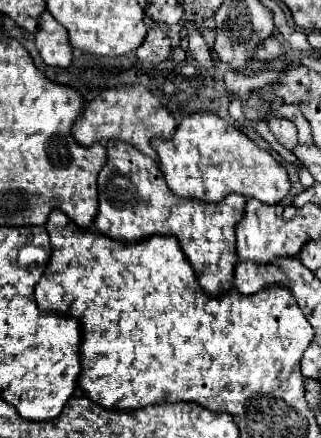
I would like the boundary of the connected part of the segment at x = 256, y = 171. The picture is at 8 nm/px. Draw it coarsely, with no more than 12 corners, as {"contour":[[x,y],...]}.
{"contour":[[215,113],[153,139],[177,197],[277,205],[285,167]]}

